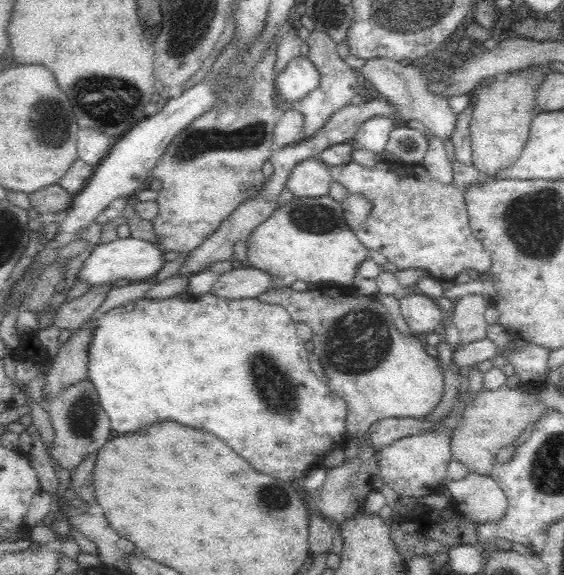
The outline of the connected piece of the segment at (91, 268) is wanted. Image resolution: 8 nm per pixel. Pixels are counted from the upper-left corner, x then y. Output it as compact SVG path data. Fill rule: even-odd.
M132 236L124 239L117 238L110 243L95 244L93 250L78 273L78 290L124 278L132 279L135 282L154 280L156 274L166 264L167 251L160 248L160 244L136 239Z

